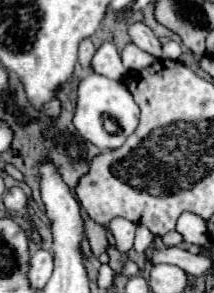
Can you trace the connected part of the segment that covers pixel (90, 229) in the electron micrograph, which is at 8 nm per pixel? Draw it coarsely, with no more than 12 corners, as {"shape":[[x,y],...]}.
{"shape":[[85,220],[85,234],[95,256],[107,252],[111,240],[105,226]]}

